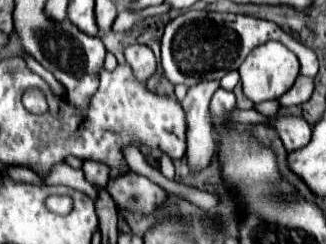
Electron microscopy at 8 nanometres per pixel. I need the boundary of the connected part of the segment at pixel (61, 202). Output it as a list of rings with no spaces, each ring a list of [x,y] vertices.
[[[50,195],[50,197],[46,199],[46,205],[48,205],[54,213],[66,215],[66,213],[72,209],[72,197],[68,197],[68,195]]]

